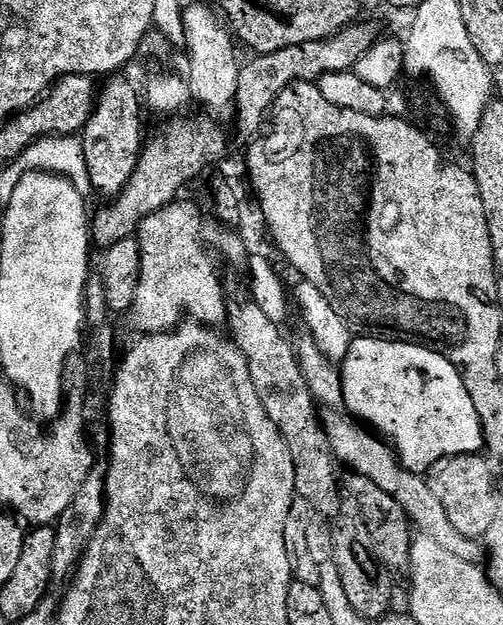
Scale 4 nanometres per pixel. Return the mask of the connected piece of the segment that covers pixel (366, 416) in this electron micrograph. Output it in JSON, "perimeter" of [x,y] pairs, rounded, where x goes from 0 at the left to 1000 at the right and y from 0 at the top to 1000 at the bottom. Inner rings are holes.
{"perimeter":[[[704,538],[674,589],[682,613],[682,632],[676,640],[712,667],[704,667],[712,675],[728,682],[744,680],[734,683],[748,688],[779,714],[797,742],[819,757],[845,760],[883,731],[918,731],[930,725],[948,728],[964,718],[964,691],[944,658],[944,645],[936,645],[936,632],[928,632],[917,594],[881,568],[807,546]]]}

